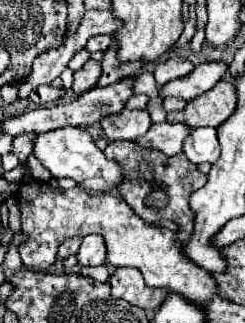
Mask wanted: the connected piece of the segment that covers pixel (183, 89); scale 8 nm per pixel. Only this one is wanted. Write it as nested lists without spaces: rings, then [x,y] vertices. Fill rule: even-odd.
[[[223,61],[201,63],[197,65],[191,75],[187,77],[181,77],[181,79],[175,79],[171,83],[167,83],[165,87],[159,89],[159,95],[161,97],[171,97],[171,95],[177,95],[177,97],[183,97],[183,99],[195,99],[199,97],[201,93],[209,91],[211,87],[215,87],[223,75],[227,71],[227,63]]]

